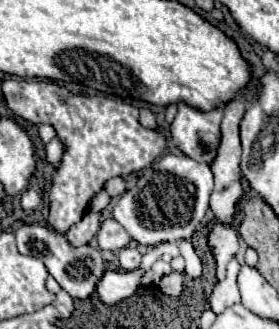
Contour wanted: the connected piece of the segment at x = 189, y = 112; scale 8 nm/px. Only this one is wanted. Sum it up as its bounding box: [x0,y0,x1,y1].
[170,104,220,166]

